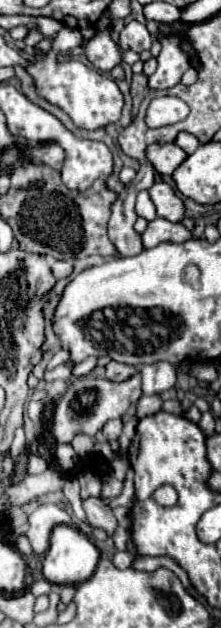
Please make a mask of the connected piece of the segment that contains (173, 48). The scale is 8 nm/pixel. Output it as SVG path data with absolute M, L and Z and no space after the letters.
M163 37L163 49L157 57L159 67L149 77L151 89L169 89L181 81L181 75L189 67L189 59L183 51L179 51L179 41L175 37Z

